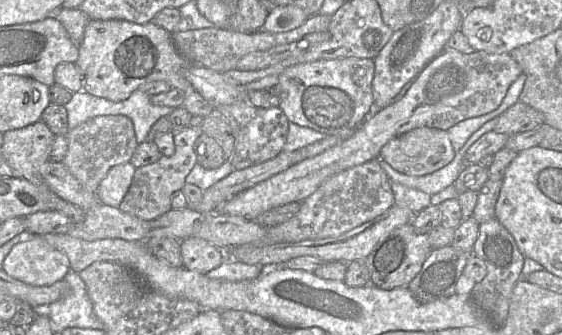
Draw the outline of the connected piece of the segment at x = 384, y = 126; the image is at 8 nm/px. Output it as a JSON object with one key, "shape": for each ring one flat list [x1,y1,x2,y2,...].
{"shape":[[445,49,420,72,416,81,399,100,373,112,348,138,323,153,299,162,287,170,237,194,220,213,256,220,262,213,292,202,302,202,331,176,379,159,382,147,391,139,418,127,448,130,457,123,496,110,510,85,522,74,510,53,475,51,463,54]]}

